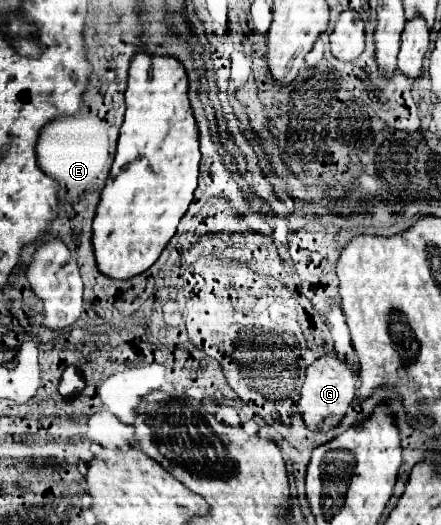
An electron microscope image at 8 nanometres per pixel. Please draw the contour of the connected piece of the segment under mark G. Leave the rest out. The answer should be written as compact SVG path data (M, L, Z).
M334 352L322 356L314 364L310 364L306 368L306 380L300 390L300 400L298 400L298 410L302 414L304 424L310 430L320 430L320 432L326 432L326 430L338 426L340 420L346 416L348 406L352 404L352 398L356 392L356 388L354 388L356 380L358 380L358 376L350 370L348 362L340 362L334 356Z

